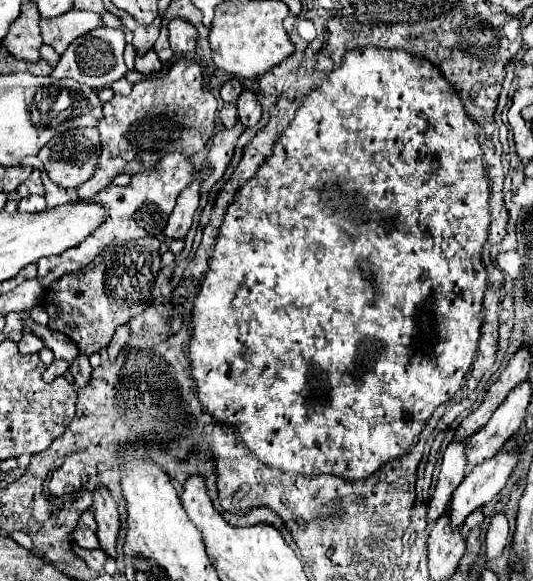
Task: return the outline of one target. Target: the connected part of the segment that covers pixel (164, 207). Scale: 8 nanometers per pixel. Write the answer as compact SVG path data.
M169 153L157 163L155 169L133 175L131 185L127 185L127 187L107 185L105 189L101 189L95 197L91 197L91 201L105 205L105 209L107 209L105 221L81 245L67 249L65 253L55 255L55 257L43 257L43 269L41 269L43 285L49 287L61 275L87 267L107 245L113 245L113 243L121 245L121 243L141 239L141 237L151 237L151 235L157 237L167 225L167 217L169 217L171 209L175 207L177 195L193 179L195 179L195 167L191 165L191 161L181 153Z

